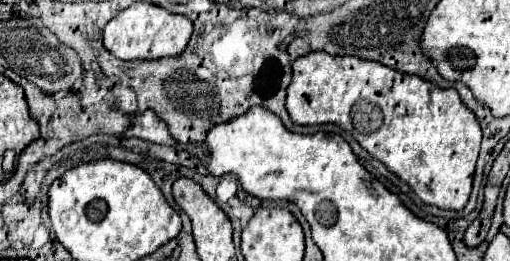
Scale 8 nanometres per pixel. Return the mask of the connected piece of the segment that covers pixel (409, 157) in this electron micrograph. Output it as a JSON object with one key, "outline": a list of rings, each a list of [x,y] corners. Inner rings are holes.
{"outline":[[[309,52],[303,58],[293,60],[291,68],[293,80],[287,88],[287,112],[295,124],[333,122],[359,140],[359,144],[393,174],[407,182],[425,204],[445,210],[461,210],[467,204],[479,156],[481,128],[475,114],[461,102],[455,88],[443,90],[415,74],[405,74],[379,62],[355,56],[331,56],[327,52]]]}

